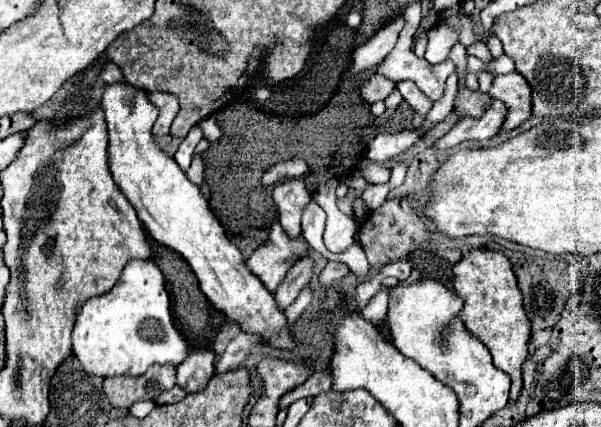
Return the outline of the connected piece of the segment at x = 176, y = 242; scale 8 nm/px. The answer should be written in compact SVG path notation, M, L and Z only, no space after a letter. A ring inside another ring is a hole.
M126 82L108 84L100 104L108 126L112 178L136 208L148 234L188 262L200 290L212 308L224 316L224 322L234 322L246 334L262 336L262 342L270 348L294 350L292 328L288 328L284 310L276 304L274 294L250 272L242 252L226 236L202 190L186 178L172 156L156 146L150 130L158 118L158 108L150 102L148 92Z

